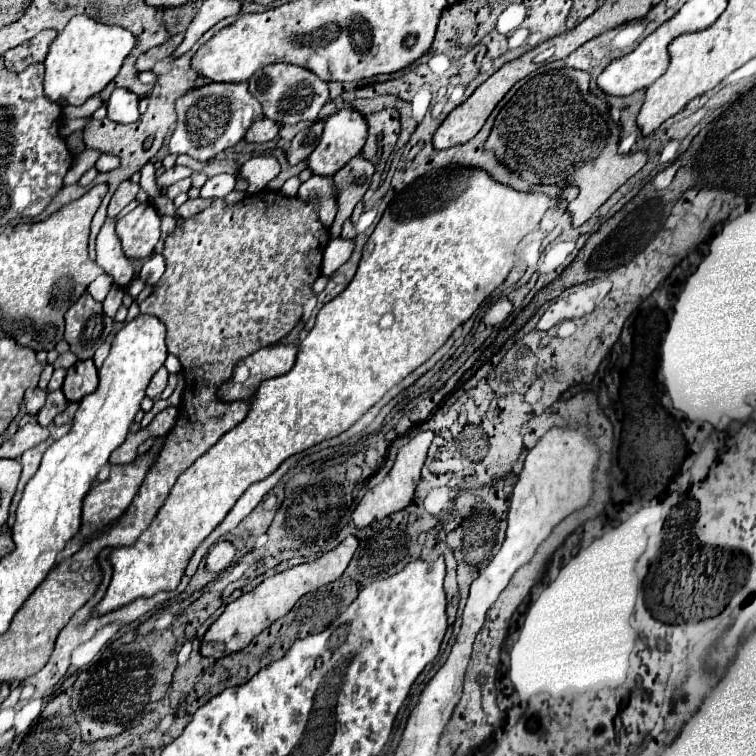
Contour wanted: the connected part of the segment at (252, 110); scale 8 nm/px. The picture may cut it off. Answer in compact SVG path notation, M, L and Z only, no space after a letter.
M211 82L207 86L189 90L183 98L177 100L177 128L169 140L171 154L187 154L195 160L207 162L219 152L235 146L249 126L261 116L259 102L247 92L247 84L225 84Z

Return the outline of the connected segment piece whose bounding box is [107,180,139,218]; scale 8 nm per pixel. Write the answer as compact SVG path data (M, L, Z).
M127 180L127 182L123 182L119 188L117 188L117 192L113 194L113 198L111 198L111 202L109 202L109 210L107 210L107 216L111 216L111 218L115 218L131 200L135 200L135 194L139 192L139 184L133 184L131 180Z

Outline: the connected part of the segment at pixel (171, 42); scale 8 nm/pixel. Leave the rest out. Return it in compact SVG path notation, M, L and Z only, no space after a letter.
M183 34L171 36L165 44L155 46L155 48L151 48L149 52L145 52L143 56L139 56L139 60L137 60L137 68L139 68L139 72L143 72L143 70L151 70L159 60L171 56L171 54L175 52L175 48L181 44L181 40L183 40Z

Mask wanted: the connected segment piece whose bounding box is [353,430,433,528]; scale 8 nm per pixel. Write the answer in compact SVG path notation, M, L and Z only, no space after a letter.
M419 430L405 446L399 448L397 452L397 460L393 464L393 468L389 470L389 474L385 476L385 480L377 486L373 486L371 490L365 492L365 496L361 498L359 506L355 508L353 512L353 524L357 528L365 528L369 526L371 522L375 520L381 520L397 510L403 510L409 506L411 498L413 498L413 492L415 492L415 486L417 486L417 480L421 478L421 468L423 468L423 462L427 458L427 450L429 450L429 444L433 440L433 432L431 430Z

